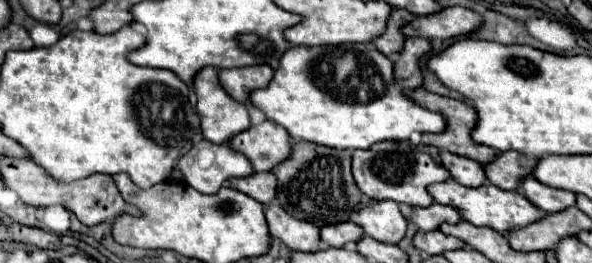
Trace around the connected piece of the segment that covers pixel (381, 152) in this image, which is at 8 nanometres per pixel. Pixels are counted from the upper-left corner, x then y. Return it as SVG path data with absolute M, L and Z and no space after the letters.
M384 141L372 145L368 151L354 151L352 155L352 175L360 191L370 199L392 199L396 203L420 205L428 207L432 197L426 187L430 183L438 183L448 179L448 171L440 163L436 153L426 151L424 147L416 147L410 141Z

